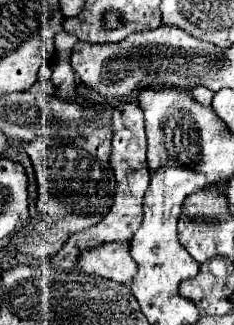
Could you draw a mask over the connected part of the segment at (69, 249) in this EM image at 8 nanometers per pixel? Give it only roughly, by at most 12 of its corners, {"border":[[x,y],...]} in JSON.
{"border":[[122,102],[112,118],[118,192],[108,214],[50,258],[72,270],[78,250],[126,242],[142,222],[150,182],[144,114]]}

